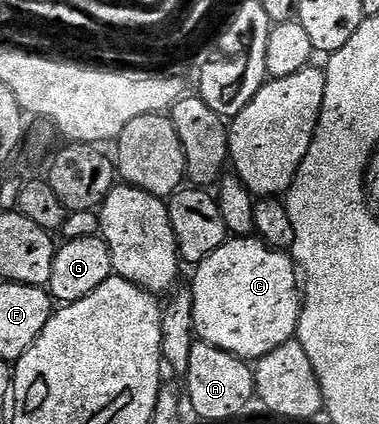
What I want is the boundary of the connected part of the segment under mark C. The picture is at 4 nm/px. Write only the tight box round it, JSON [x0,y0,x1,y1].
[188,236,302,360]

